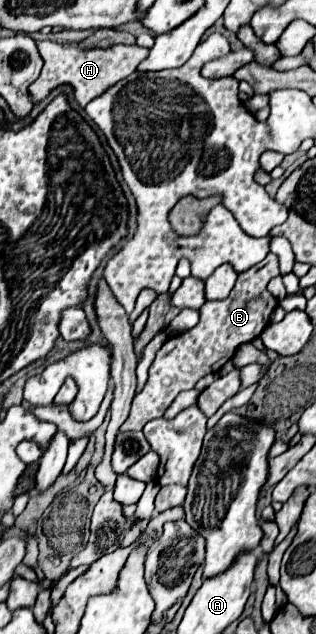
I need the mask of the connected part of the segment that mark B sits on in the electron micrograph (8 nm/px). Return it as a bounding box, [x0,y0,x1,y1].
[122,254,280,430]

